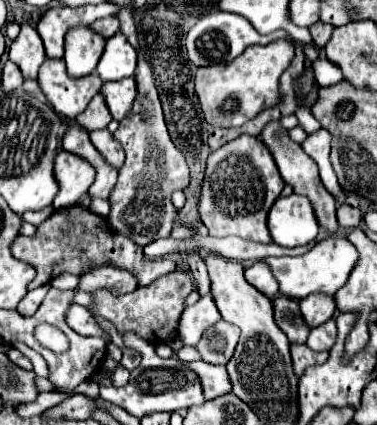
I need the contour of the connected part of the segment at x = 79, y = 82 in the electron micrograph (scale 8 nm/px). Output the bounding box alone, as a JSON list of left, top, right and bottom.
[38,58,102,120]

